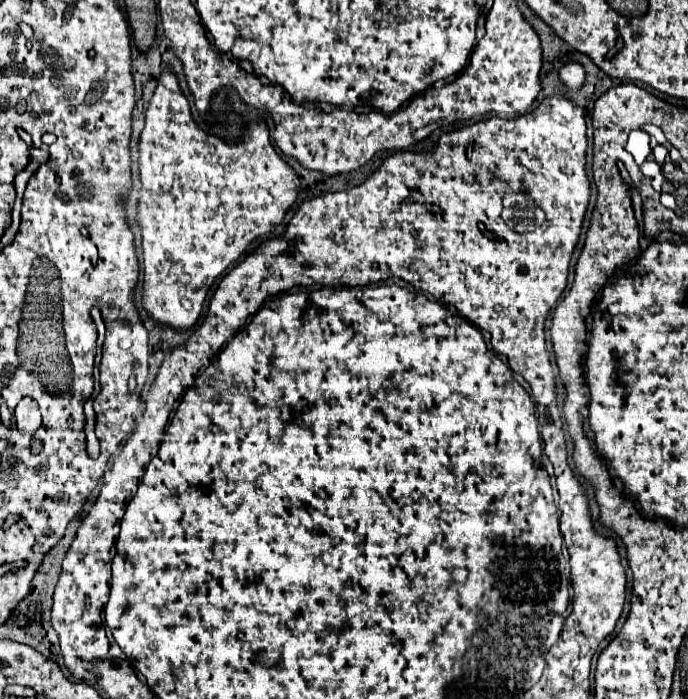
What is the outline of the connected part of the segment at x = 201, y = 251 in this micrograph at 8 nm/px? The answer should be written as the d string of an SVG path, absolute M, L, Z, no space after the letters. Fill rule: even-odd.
M169 70L159 78L157 90L147 108L145 130L139 140L139 168L143 182L139 226L143 234L145 310L169 328L187 330L201 316L209 286L213 286L229 266L239 262L251 242L259 236L267 236L283 222L285 212L297 198L299 178L271 146L269 130L263 122L249 124L245 138L239 144L227 144L213 138L213 134L205 134L193 122L189 102Z

